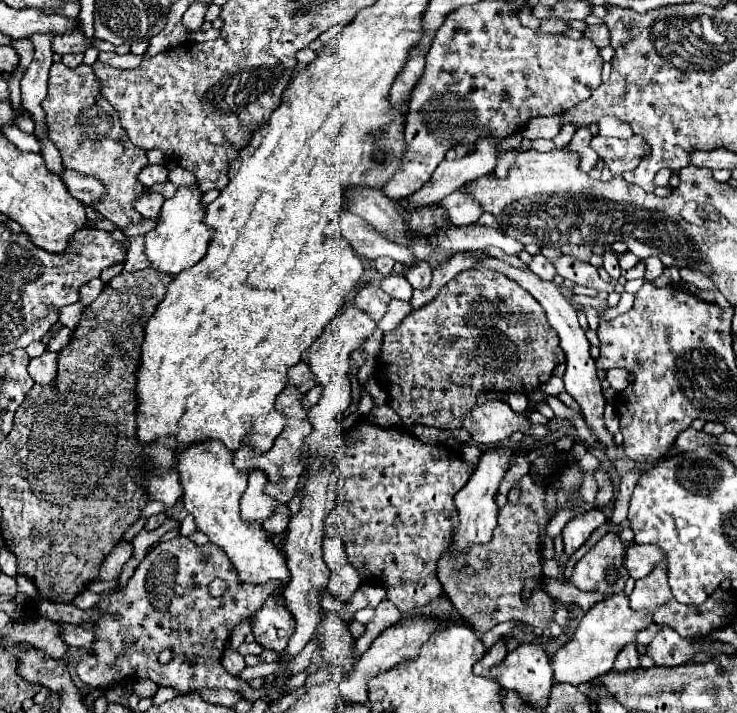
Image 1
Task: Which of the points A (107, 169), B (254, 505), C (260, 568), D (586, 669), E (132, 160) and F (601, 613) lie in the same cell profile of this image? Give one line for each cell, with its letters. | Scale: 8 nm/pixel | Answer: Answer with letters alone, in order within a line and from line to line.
A E
B
C
D F

